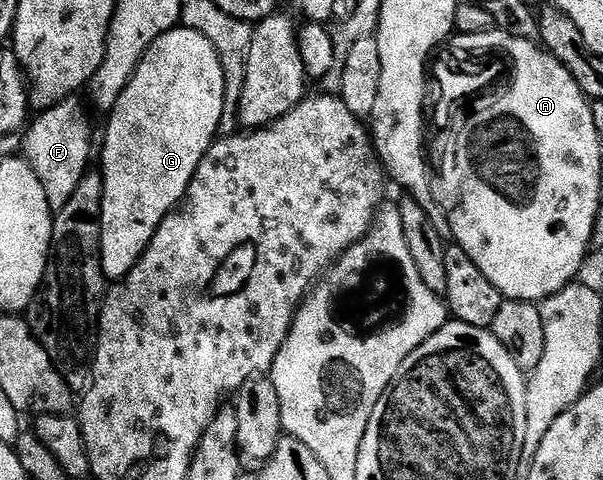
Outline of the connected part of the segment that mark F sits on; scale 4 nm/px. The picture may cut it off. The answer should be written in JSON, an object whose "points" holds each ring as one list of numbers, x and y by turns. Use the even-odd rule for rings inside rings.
{"points":[[74,96,57,102,50,110,40,111,28,123,25,134,25,151,23,157,29,162,43,184,43,192,47,192,50,210,56,212,71,200,75,188,79,188,79,180,90,169,89,157,94,157,93,126,85,115,86,103]]}

